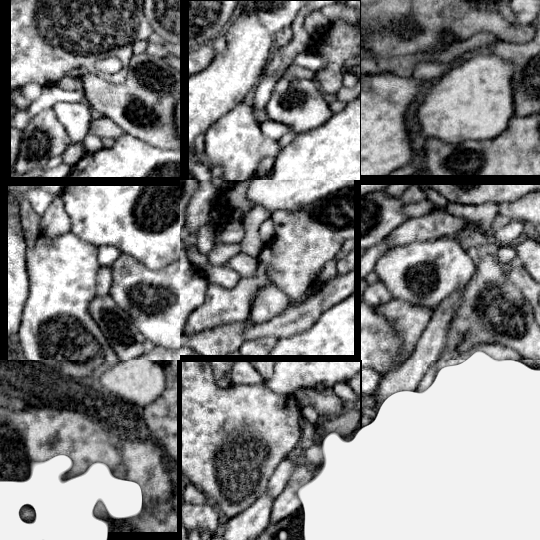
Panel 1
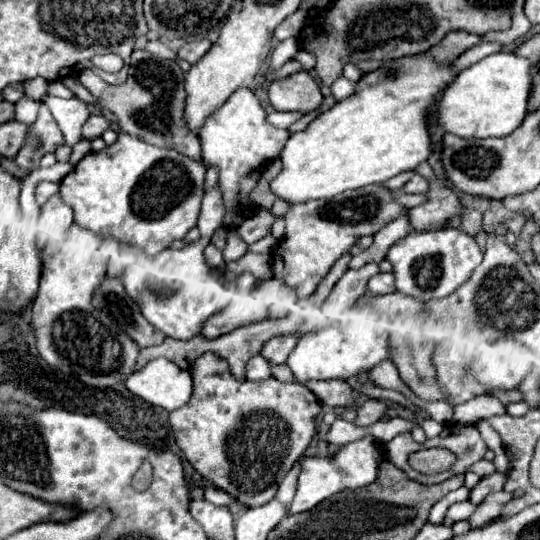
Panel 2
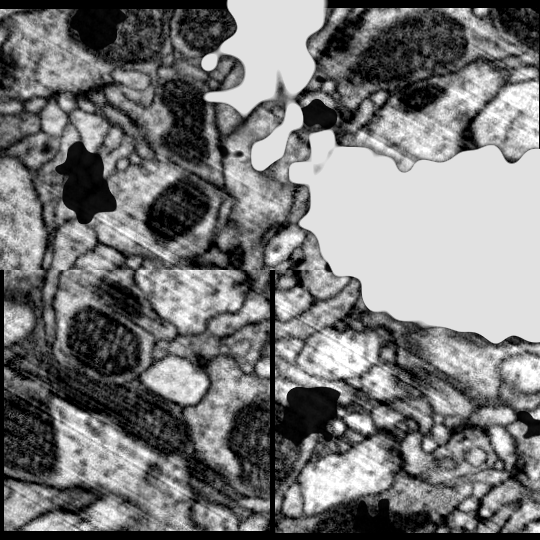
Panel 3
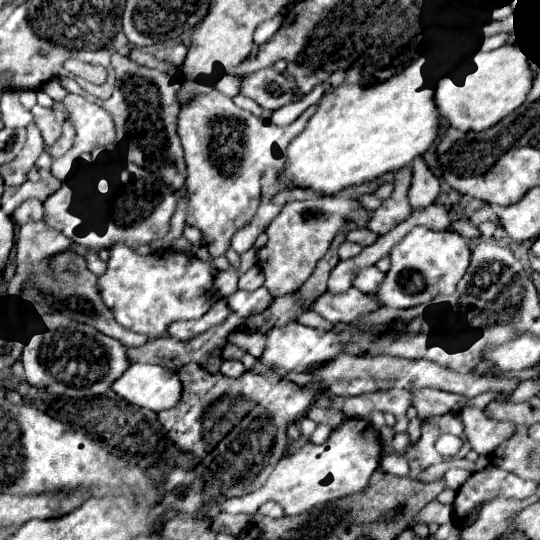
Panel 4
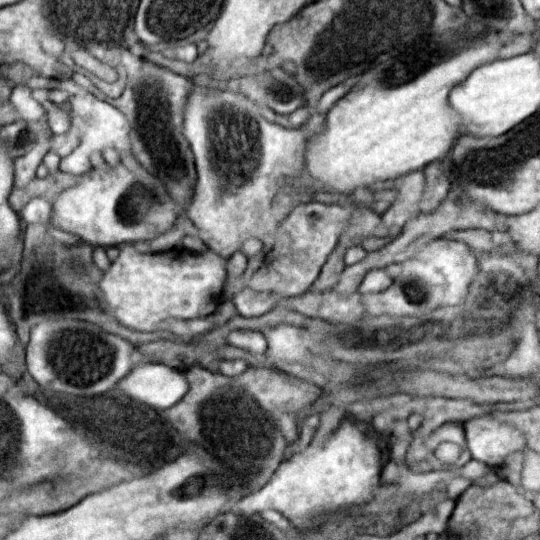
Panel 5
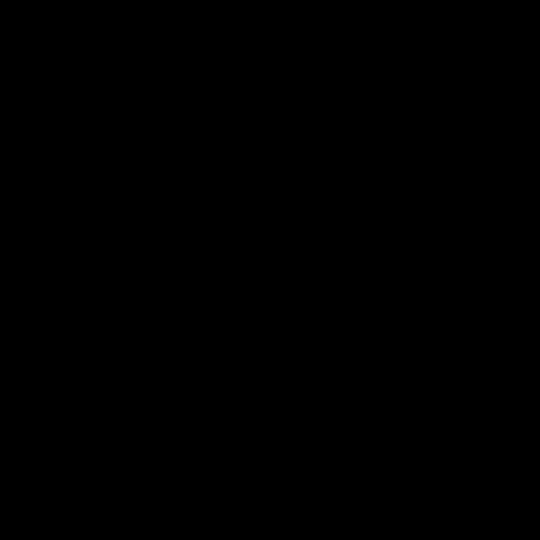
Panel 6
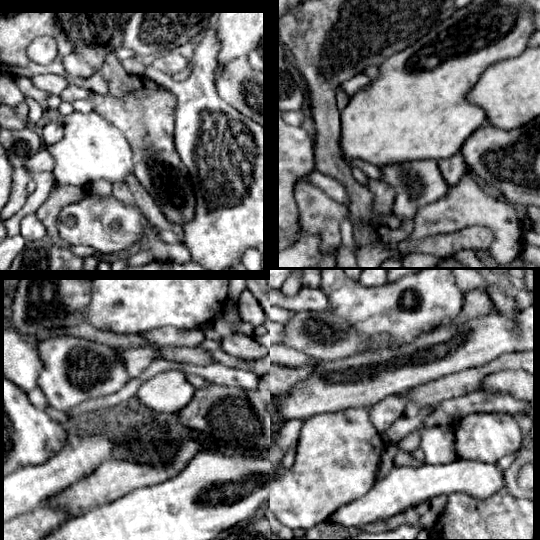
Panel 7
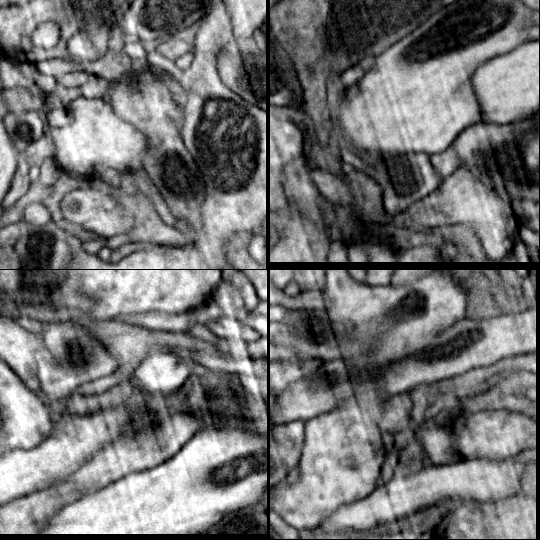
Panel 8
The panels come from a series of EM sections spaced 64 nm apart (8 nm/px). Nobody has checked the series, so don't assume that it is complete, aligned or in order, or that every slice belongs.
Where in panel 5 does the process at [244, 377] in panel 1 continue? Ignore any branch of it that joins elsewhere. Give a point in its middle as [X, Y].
[229, 369]

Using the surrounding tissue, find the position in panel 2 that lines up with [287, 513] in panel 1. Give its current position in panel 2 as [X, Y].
[303, 508]

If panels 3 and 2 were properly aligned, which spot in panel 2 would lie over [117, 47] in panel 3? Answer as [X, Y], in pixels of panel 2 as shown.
[92, 31]

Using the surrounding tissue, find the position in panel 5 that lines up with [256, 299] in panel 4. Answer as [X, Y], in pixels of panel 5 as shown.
[260, 301]

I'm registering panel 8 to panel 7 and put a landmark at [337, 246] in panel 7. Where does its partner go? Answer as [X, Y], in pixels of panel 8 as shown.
[328, 241]

